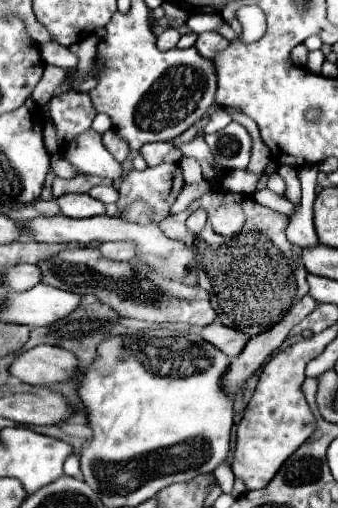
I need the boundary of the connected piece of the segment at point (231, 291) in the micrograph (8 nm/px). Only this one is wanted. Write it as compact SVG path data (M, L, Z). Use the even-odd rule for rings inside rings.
M213 191L207 193L203 199L195 201L187 211L179 215L169 215L159 223L161 231L171 237L171 239L181 239L195 251L201 269L207 273L209 283L213 287L213 297L217 301L217 319L227 325L235 327L237 331L247 333L249 337L255 337L267 329L271 329L283 315L309 293L307 285L307 269L301 259L301 247L293 245L285 237L285 229L289 225L289 217L281 215L269 207L263 207L255 203L251 197L243 197L237 193L221 193ZM225 201L235 201L243 207L245 211L245 225L241 233L233 237L221 237L213 231L213 227L205 227L199 235L191 233L185 227L187 221L187 211L195 211L199 207L203 209L213 209L223 205ZM267 273L275 273L269 279L269 289L267 289Z

